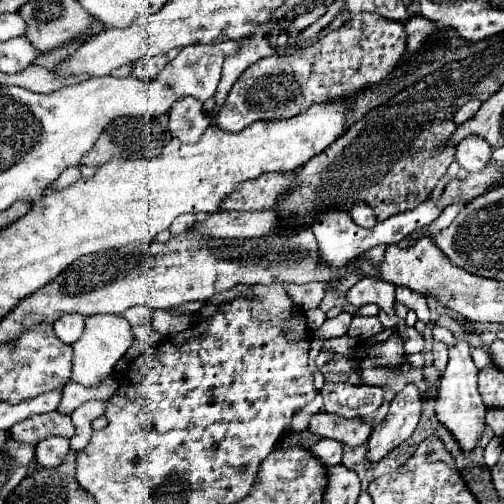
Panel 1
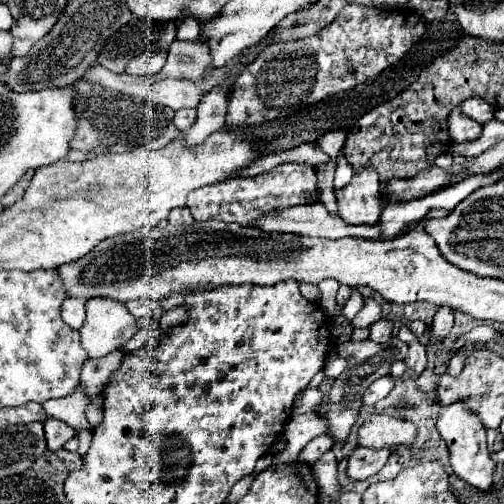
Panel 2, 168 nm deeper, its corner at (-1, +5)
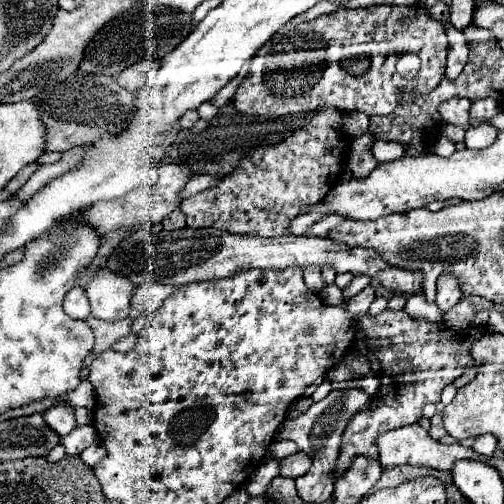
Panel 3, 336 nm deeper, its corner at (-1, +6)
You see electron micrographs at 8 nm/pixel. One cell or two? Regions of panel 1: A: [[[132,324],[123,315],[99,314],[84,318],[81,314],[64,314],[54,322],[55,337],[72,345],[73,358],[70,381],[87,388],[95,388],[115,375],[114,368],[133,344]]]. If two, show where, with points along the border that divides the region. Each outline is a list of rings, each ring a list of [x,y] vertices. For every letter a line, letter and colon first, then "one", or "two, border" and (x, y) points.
A: two, border (86, 318), (82, 333), (72, 345)

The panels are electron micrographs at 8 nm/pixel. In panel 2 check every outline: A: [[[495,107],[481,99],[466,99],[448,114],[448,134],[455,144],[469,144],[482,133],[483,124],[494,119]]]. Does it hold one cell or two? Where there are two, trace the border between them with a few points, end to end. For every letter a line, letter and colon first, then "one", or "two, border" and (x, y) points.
A: two, border (461, 106), (460, 110), (465, 115), (482, 124)

